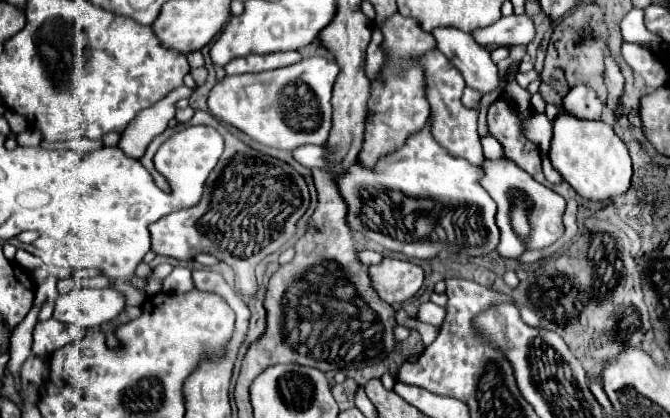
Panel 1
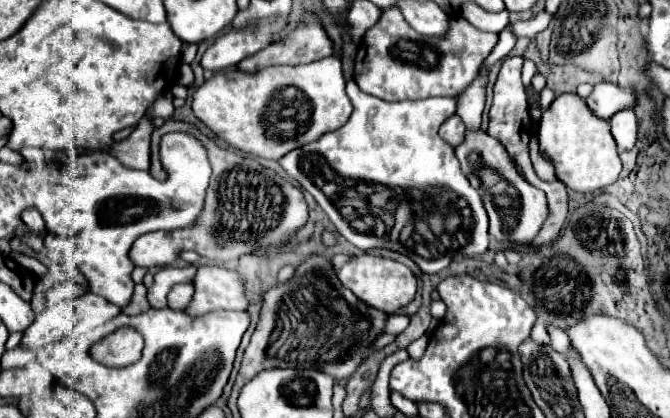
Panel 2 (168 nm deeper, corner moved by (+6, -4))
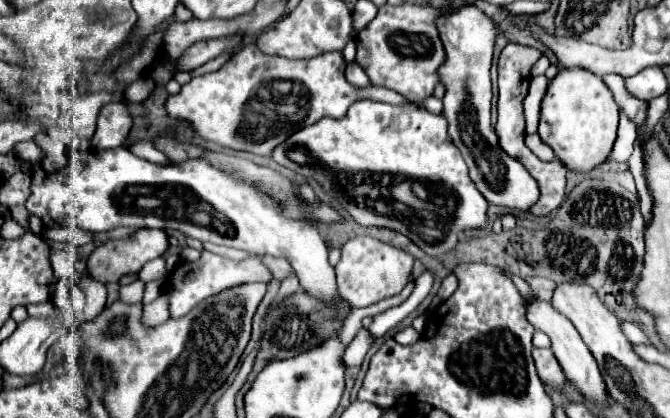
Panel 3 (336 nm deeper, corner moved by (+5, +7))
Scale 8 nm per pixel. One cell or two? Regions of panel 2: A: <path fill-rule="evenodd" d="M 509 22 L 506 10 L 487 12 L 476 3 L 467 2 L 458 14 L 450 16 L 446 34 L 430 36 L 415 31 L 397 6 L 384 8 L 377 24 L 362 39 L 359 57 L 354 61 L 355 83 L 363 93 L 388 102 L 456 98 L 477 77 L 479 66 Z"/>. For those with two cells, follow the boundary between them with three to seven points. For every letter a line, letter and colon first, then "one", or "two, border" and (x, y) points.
A: two, border (459, 12), (476, 28), (497, 34)

